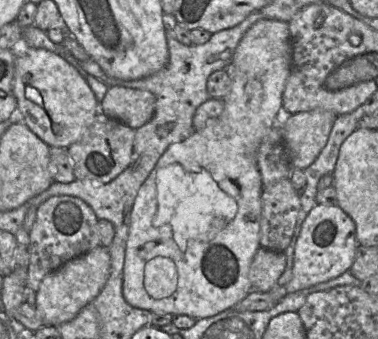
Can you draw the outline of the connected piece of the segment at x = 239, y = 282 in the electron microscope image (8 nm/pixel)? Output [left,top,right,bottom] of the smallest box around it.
[122,19,292,319]

